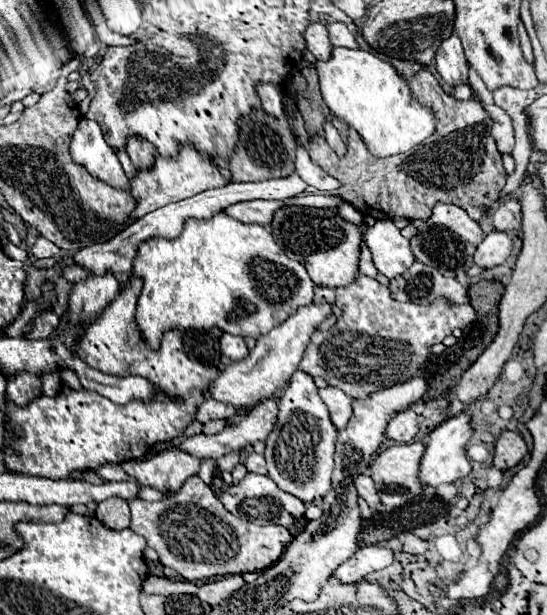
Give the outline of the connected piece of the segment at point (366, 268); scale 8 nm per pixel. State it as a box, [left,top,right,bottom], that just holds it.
[359,246,379,278]

